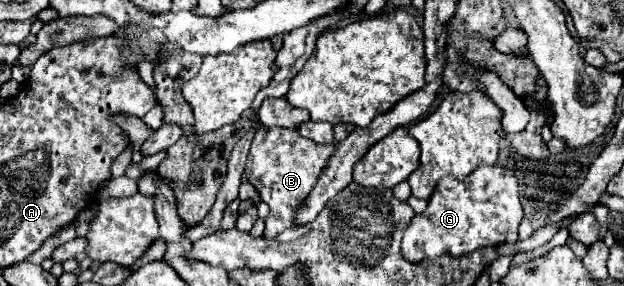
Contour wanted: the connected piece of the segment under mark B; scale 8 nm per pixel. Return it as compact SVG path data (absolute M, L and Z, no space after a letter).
M262 125L256 131L244 175L248 177L250 185L254 185L254 189L260 193L260 199L270 207L270 215L266 219L266 231L264 231L266 239L276 239L284 229L296 225L294 223L296 213L304 205L306 197L312 193L314 185L324 173L334 151L336 151L336 143L330 145L314 143L312 139L302 137L296 129Z

